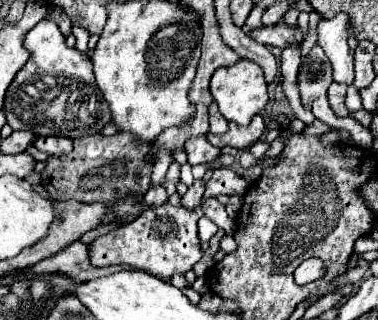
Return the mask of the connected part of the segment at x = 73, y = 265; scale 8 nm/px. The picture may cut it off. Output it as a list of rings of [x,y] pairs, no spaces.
[[[74,241],[68,247],[64,247],[62,251],[58,251],[52,257],[46,257],[38,263],[34,263],[32,267],[26,267],[26,271],[30,273],[60,273],[70,277],[72,281],[88,281],[88,279],[96,279],[102,275],[110,275],[122,270],[134,270],[126,265],[112,265],[107,268],[92,267],[90,263],[90,249],[86,243],[82,241]]]

